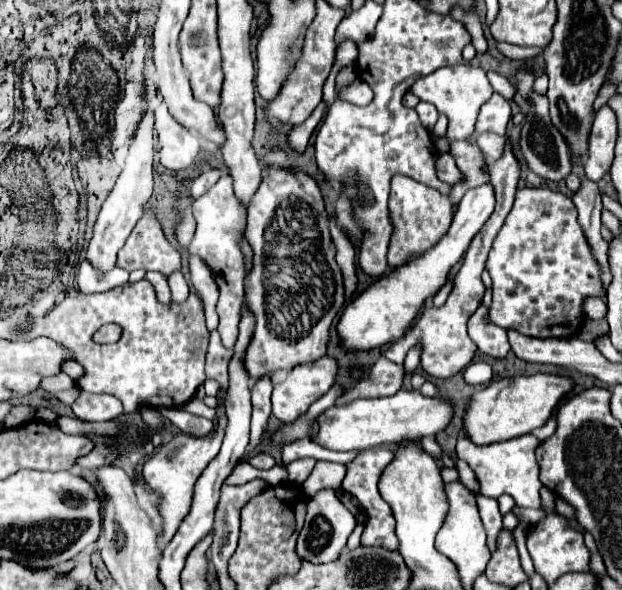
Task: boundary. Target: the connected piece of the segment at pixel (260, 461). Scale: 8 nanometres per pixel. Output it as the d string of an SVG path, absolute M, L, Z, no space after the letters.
M256 454L256 456L252 456L248 462L250 462L254 468L272 468L272 466L276 464L270 454Z

